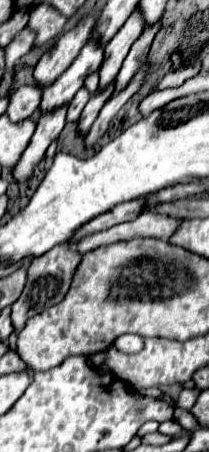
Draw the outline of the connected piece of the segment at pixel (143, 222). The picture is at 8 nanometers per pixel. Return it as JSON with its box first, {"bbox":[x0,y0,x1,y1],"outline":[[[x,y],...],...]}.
{"bbox":[77,213,181,255],"outline":[[[143,213],[133,221],[115,225],[107,231],[99,231],[93,235],[85,235],[77,241],[77,251],[81,255],[103,247],[103,245],[111,245],[111,243],[119,243],[119,241],[131,241],[137,237],[153,237],[153,239],[169,239],[169,233],[173,233],[173,229],[177,229],[181,221],[173,221],[173,217],[153,217],[153,213]]]}

